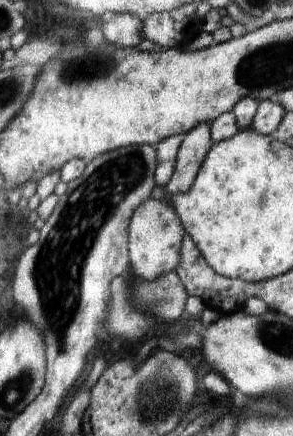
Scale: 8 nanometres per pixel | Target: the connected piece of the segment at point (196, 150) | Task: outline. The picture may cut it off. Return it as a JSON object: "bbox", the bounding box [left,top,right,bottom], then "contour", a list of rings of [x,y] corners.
{"bbox":[164,122,212,197],"contour":[[[211,122],[195,125],[191,132],[185,133],[171,180],[164,186],[167,197],[173,193],[189,193],[199,167],[203,164],[212,147]]]}

